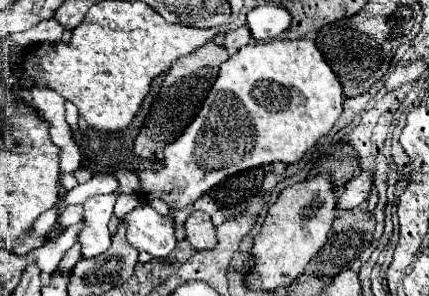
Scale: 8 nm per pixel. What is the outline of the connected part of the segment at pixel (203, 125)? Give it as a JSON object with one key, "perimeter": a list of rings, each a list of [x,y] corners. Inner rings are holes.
{"perimeter":[[[278,39],[246,45],[220,65],[220,73],[206,95],[206,101],[202,101],[202,109],[198,109],[194,121],[186,125],[186,133],[182,133],[178,141],[166,145],[164,167],[160,171],[138,173],[142,179],[142,195],[160,197],[170,205],[170,209],[180,209],[196,201],[228,175],[274,161],[296,163],[334,127],[342,113],[342,101],[342,85],[312,39]]]}

